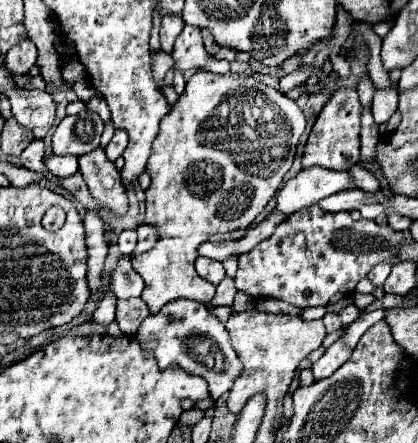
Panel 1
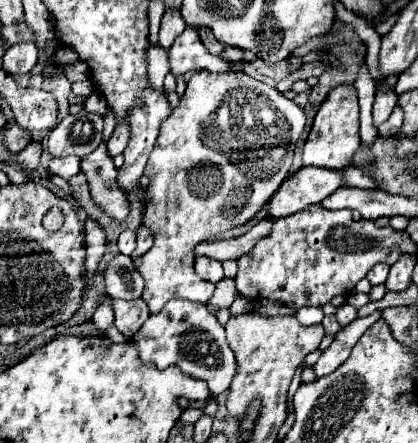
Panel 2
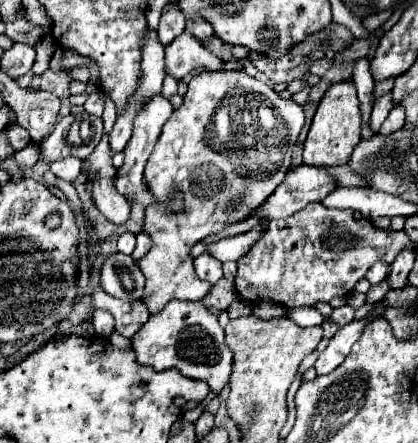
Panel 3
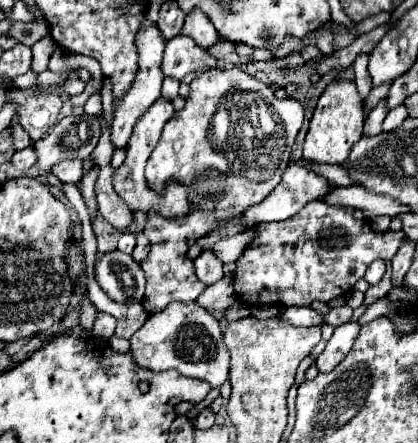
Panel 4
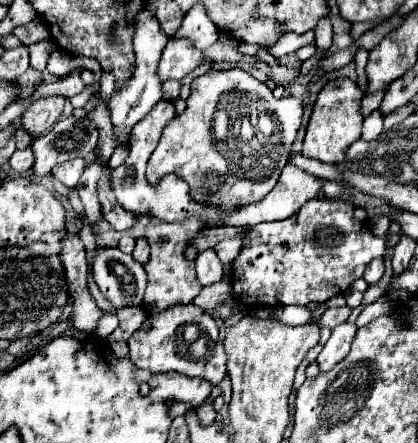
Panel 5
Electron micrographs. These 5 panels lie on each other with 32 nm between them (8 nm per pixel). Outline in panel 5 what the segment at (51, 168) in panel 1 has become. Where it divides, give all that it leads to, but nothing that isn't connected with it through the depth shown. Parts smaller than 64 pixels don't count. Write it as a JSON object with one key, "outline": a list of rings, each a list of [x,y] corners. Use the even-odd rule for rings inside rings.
{"outline":[[[80,158],[68,160],[68,162],[64,162],[64,164],[58,164],[58,166],[52,170],[52,176],[54,176],[56,180],[60,180],[64,186],[76,186],[78,180],[80,180],[80,176],[82,176],[82,172],[84,172],[84,166],[86,166],[86,162],[80,160]]]}

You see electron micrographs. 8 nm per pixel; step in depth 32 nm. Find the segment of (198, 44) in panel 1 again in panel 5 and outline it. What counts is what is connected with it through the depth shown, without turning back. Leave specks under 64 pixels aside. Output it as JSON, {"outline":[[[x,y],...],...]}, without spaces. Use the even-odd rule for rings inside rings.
{"outline":[[[170,38],[162,54],[158,74],[162,80],[182,80],[188,72],[204,62],[212,64],[212,60],[208,60],[198,48],[194,48],[188,38]]]}

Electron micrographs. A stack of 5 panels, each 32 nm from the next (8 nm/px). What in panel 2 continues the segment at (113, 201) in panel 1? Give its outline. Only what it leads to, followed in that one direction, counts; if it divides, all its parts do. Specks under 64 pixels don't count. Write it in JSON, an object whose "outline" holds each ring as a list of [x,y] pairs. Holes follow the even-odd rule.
{"outline":[[[100,144],[100,150],[84,156],[80,170],[88,180],[94,202],[112,218],[124,220],[128,216],[128,198],[118,188],[118,170],[106,152],[106,144]]]}

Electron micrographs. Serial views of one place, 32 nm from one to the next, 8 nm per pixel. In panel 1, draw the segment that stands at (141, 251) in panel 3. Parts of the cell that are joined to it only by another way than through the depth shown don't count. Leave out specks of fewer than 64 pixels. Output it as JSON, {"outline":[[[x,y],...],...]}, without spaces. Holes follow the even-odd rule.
{"outline":[[[140,224],[138,226],[138,244],[136,244],[134,256],[142,254],[142,252],[146,252],[150,248],[154,248],[156,236],[158,236],[158,232],[156,232],[156,228],[152,228],[152,224]]]}

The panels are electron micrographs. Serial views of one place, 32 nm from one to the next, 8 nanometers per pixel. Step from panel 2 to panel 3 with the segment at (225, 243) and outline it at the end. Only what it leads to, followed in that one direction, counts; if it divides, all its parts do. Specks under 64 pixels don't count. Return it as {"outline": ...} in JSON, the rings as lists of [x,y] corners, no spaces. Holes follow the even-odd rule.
{"outline":[[[260,222],[256,224],[250,232],[246,234],[238,234],[238,236],[232,236],[232,238],[224,238],[224,240],[218,240],[214,244],[204,244],[204,242],[198,242],[194,248],[192,248],[192,256],[200,256],[200,254],[210,254],[214,256],[216,260],[220,262],[228,262],[228,260],[238,260],[244,252],[248,252],[248,248],[252,248],[252,244],[256,242],[256,238],[260,238],[260,232],[264,232],[264,228],[268,228],[268,222]]]}

